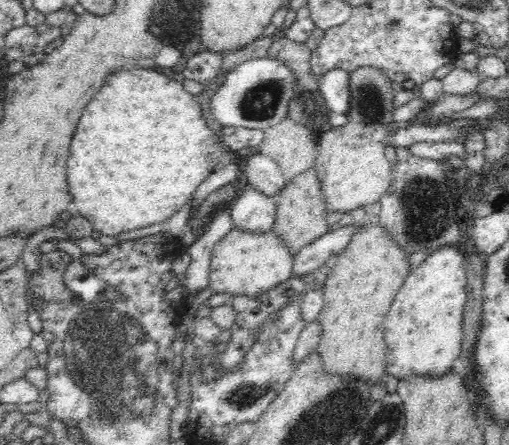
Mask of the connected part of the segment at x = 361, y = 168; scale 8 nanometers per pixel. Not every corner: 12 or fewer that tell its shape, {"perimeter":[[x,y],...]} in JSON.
{"perimeter":[[349,72],[348,123],[319,133],[329,211],[374,203],[391,181],[390,78]]}

